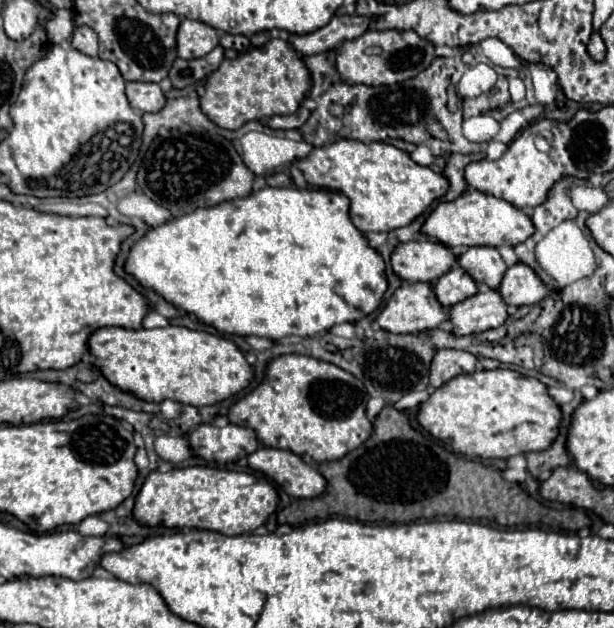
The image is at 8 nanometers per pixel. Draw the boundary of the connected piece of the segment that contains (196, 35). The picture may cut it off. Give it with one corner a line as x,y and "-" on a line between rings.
181,20
177,32
177,52
179,58
191,60
209,54
219,44
219,32
205,22
197,20

